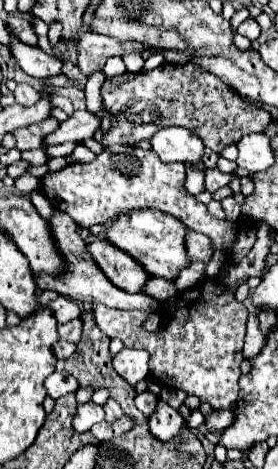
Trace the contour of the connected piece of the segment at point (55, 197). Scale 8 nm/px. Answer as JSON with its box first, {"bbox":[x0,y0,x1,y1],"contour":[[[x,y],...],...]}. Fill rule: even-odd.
{"bbox":[41,145,237,251],"contour":[[[111,145],[101,155],[97,155],[97,159],[91,163],[71,163],[57,173],[47,173],[41,179],[41,193],[53,203],[53,207],[69,213],[77,225],[99,225],[99,223],[105,225],[105,223],[109,223],[109,221],[117,219],[119,215],[133,211],[133,209],[159,209],[167,215],[179,219],[189,229],[207,235],[213,241],[215,249],[219,249],[219,251],[227,251],[237,237],[237,229],[233,223],[213,219],[207,213],[207,207],[203,203],[199,203],[193,195],[187,193],[187,189],[185,189],[185,165],[183,163],[163,163],[153,151],[143,151],[141,147]]]}

